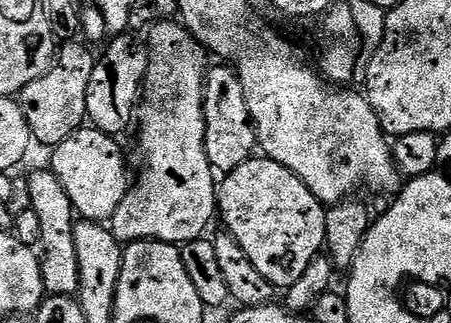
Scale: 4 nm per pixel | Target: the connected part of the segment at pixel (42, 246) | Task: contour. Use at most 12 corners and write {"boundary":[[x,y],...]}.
{"boundary":[[51,168],[27,178],[45,294],[79,294],[78,217]]}

